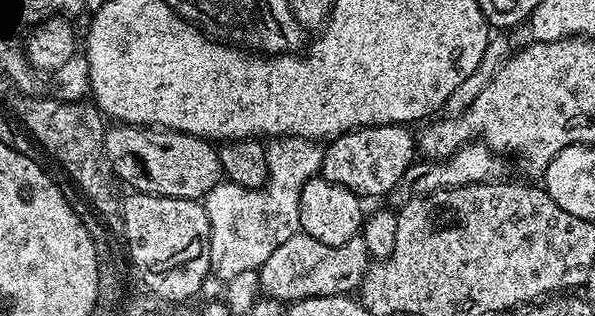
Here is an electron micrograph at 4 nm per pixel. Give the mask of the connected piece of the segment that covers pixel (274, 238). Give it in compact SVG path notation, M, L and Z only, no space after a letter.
M281 137L273 140L267 146L268 151L268 182L262 189L243 189L241 185L234 184L227 179L221 180L219 185L215 185L208 192L208 196L203 198L202 204L208 218L210 219L210 239L208 240L208 268L211 276L221 277L224 281L232 281L235 277L240 277L243 273L259 270L270 255L286 239L290 239L294 234L301 232L300 228L300 200L302 199L302 187L312 177L317 176L322 167L324 149L315 141L308 141L304 137Z

